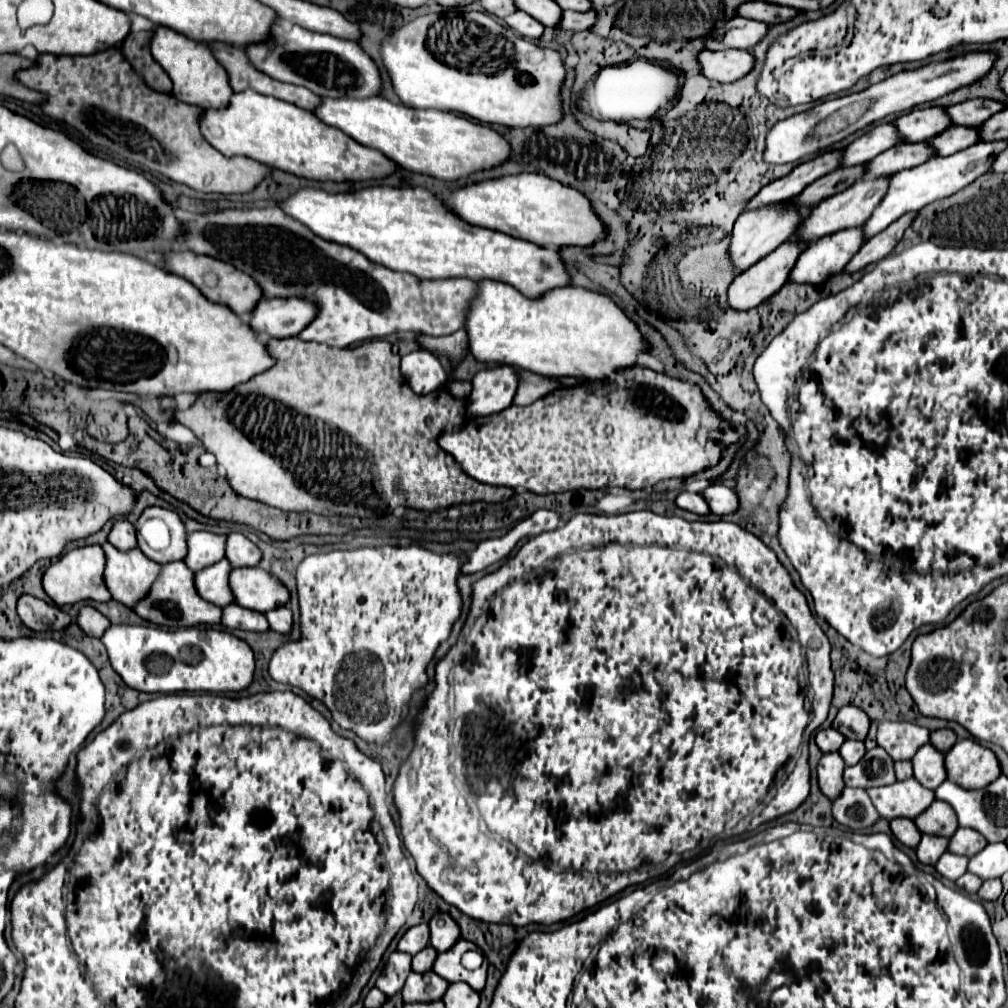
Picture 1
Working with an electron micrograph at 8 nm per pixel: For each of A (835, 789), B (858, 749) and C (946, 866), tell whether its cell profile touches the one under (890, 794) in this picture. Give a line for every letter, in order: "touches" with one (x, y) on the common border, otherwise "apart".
A: apart
B: apart
C: apart

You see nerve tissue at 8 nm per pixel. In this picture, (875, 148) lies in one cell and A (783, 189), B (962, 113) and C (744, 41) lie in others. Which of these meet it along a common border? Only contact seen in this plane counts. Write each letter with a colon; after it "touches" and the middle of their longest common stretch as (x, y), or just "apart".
A: touches (841, 158)
B: apart
C: apart

